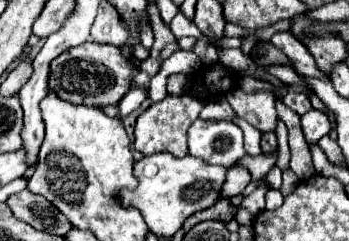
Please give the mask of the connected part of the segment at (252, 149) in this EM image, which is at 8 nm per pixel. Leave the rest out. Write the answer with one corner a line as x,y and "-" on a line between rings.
236,119
236,123
242,127
242,131
244,131
244,149
246,149
246,153
248,155
258,155
260,153
260,139
262,139
262,133
256,129
256,127
252,127
252,125
248,125
246,121
242,121
242,119

